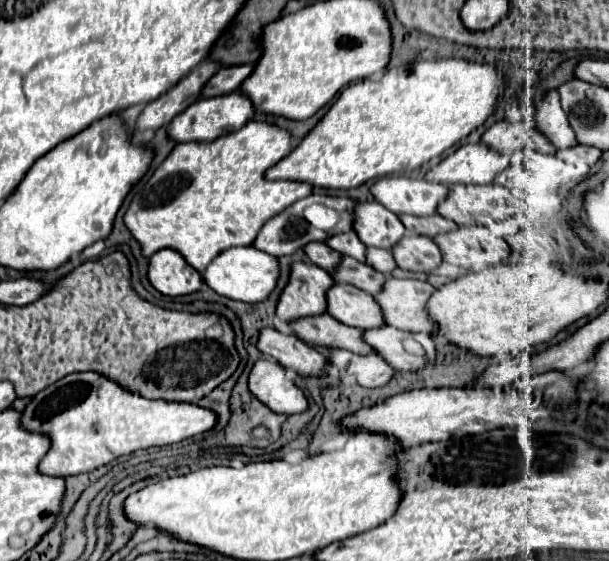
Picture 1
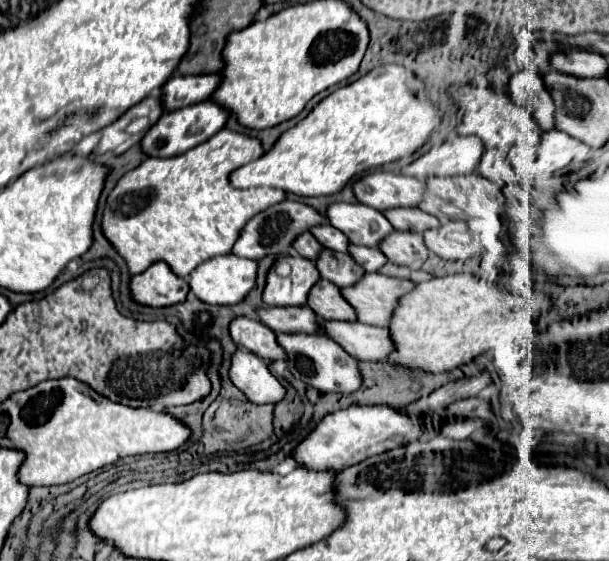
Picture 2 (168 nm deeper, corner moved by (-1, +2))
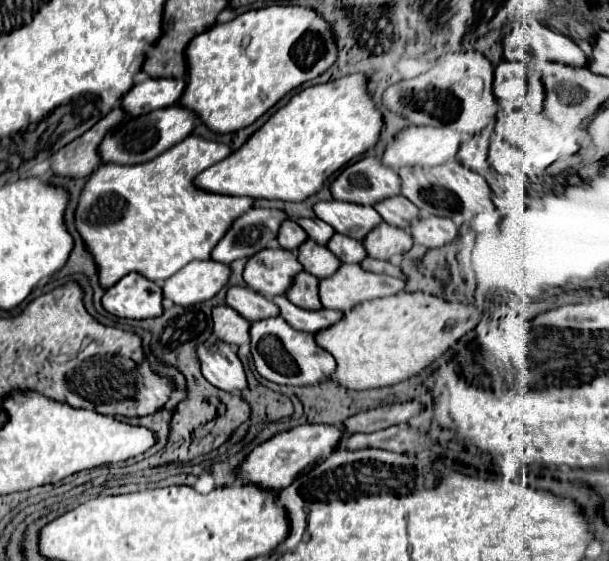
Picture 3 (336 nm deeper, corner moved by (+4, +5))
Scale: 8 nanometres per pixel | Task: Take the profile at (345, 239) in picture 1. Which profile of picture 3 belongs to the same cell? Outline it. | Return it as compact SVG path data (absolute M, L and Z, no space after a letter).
M296 219L296 223L308 233L308 237L312 241L316 241L318 245L326 245L330 241L330 237L334 235L334 229L330 225L326 225L322 219Z

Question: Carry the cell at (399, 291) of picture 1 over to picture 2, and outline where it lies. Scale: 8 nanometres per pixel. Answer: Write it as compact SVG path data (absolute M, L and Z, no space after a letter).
M367 272L357 284L341 288L339 292L353 306L359 322L383 328L387 326L387 318L391 318L399 296L411 292L413 286L415 284L411 284L411 280Z

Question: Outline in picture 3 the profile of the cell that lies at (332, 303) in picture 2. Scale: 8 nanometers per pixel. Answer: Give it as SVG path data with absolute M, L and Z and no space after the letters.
M302 271L294 277L294 283L288 289L286 297L298 307L304 307L310 311L322 309L322 303L318 301L318 279L306 271Z

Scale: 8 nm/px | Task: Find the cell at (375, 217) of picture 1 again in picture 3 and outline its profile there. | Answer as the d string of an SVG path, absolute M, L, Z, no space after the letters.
M336 199L318 201L314 205L314 213L316 217L332 225L336 233L342 233L358 241L362 241L374 227L378 227L378 223L382 223L382 217L378 215L374 207L358 205L358 203L344 203Z

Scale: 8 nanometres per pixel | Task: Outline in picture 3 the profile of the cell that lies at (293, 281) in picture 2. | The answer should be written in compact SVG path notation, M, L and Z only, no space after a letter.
M262 249L246 263L244 281L266 299L272 299L276 295L286 295L300 271L302 265L292 251Z

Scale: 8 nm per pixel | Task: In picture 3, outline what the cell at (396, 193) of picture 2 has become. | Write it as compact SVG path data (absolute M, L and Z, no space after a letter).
M362 157L360 161L348 165L330 185L334 199L358 203L358 205L376 205L378 201L384 201L386 197L400 195L400 189L402 189L402 181L400 181L398 173L394 169L382 165L380 159L376 159L376 157Z

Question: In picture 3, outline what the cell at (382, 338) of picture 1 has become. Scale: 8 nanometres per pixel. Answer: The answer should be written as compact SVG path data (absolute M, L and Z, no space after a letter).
M286 295L274 297L274 303L280 307L280 315L298 331L316 335L322 329L328 329L330 325L336 325L342 319L342 313L334 309L320 309L320 311L306 311L296 307L294 303L288 301Z

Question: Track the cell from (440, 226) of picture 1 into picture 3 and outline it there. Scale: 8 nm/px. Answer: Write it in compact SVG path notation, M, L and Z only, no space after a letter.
M402 195L380 201L378 205L374 205L374 209L382 215L386 223L400 227L400 229L410 229L410 223L420 217L420 209Z

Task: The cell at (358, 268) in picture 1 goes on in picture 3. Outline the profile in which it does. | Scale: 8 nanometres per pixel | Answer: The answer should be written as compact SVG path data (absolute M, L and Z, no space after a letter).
M310 239L300 245L300 249L296 251L296 257L302 263L304 271L316 275L318 279L330 277L330 273L336 273L338 265L342 265L338 257L334 257L334 253L330 253L324 245L318 245Z

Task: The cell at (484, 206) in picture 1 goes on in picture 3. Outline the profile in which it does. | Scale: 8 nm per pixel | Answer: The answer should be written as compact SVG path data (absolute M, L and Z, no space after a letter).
M448 161L448 163L432 167L432 169L402 167L402 169L398 169L398 175L402 179L402 195L406 199L410 199L424 213L440 215L440 217L454 217L456 213L462 213L462 211L478 213L482 209L492 207L492 201L490 201L492 191L488 187L486 179L482 175L466 169L458 161Z

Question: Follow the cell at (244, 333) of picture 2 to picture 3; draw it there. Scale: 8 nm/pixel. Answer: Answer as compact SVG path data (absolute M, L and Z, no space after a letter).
M220 305L212 309L214 319L214 335L220 341L230 345L250 345L250 321L246 321L240 313L230 309L228 305Z

